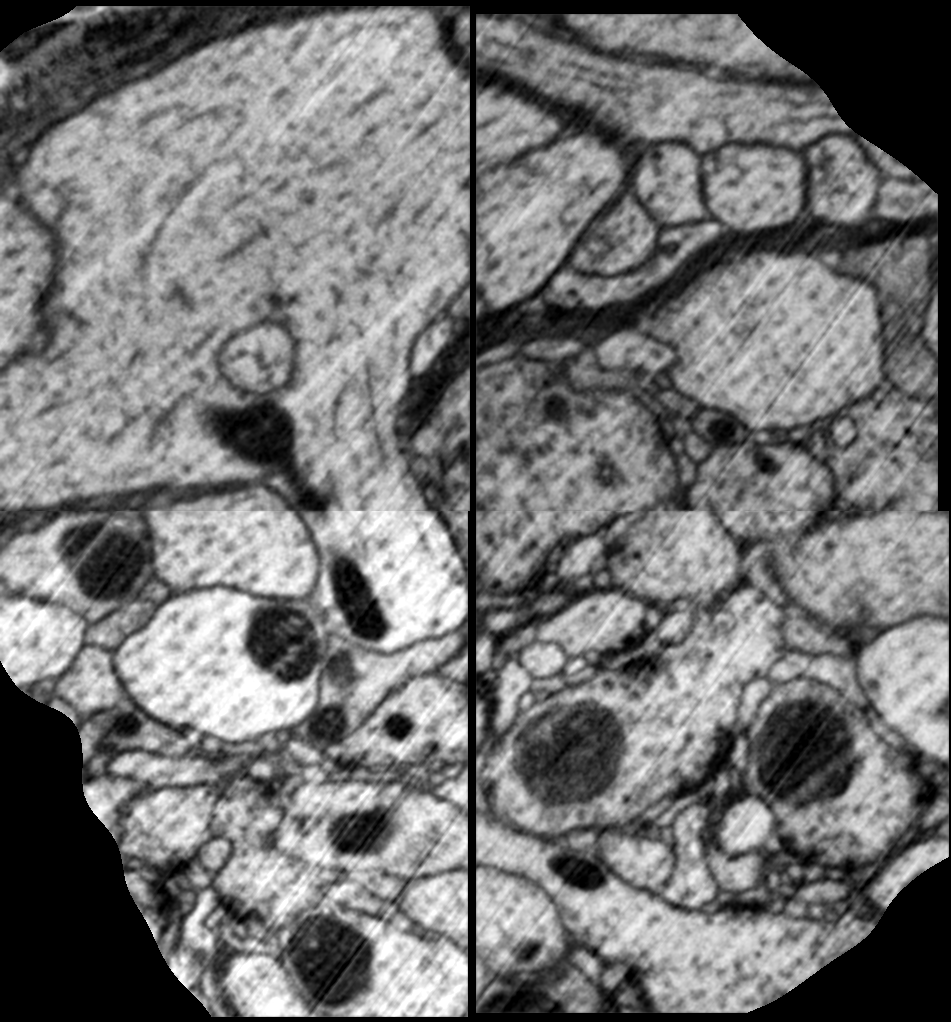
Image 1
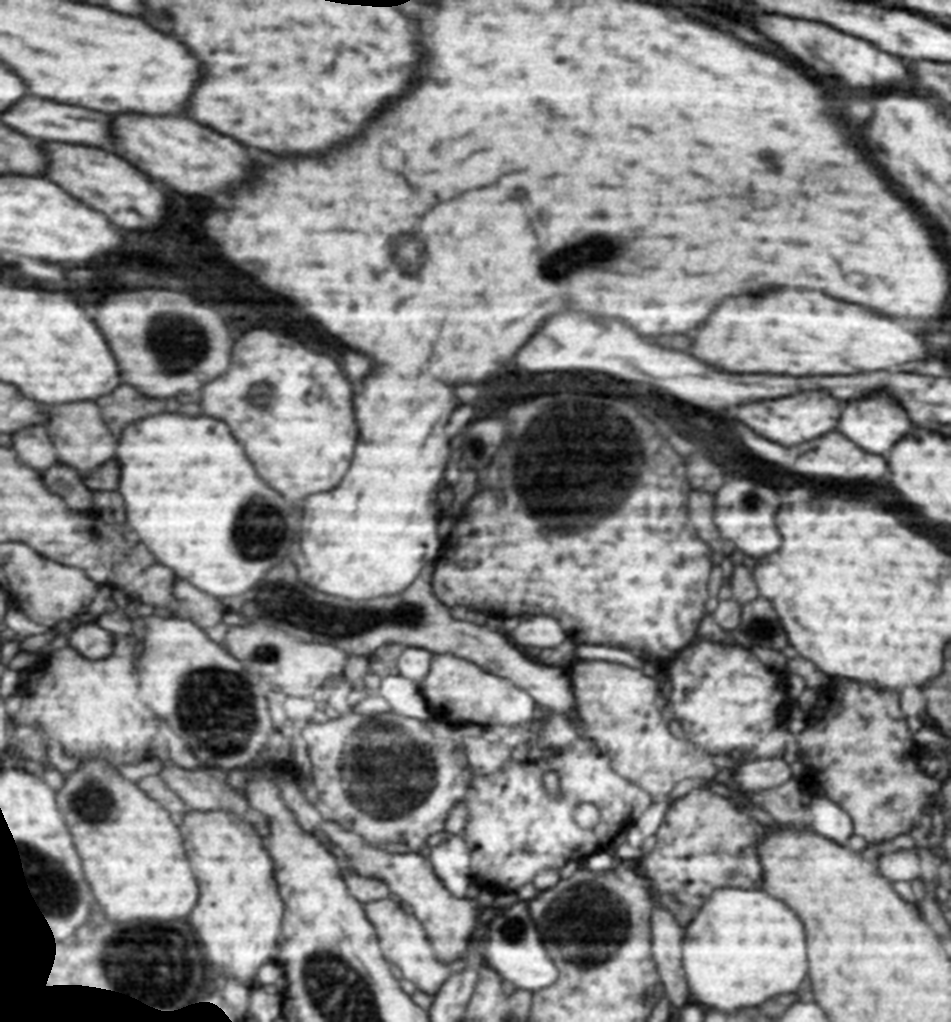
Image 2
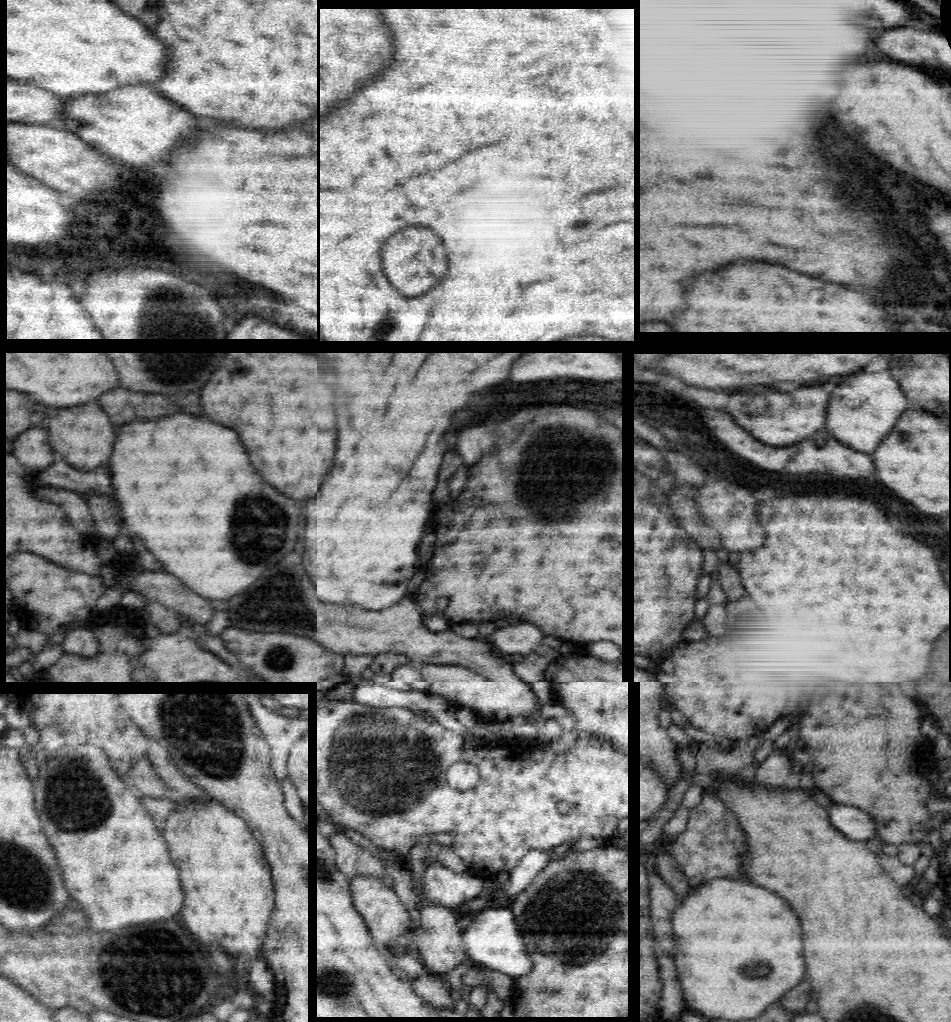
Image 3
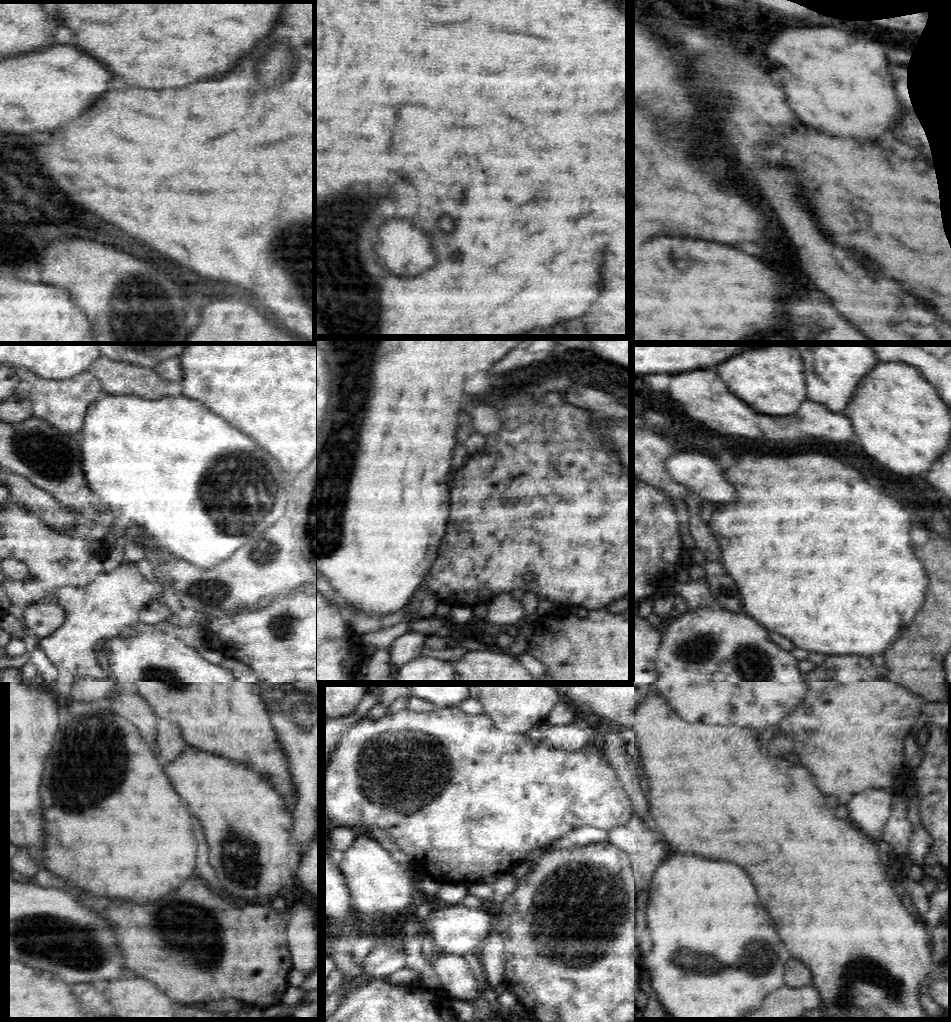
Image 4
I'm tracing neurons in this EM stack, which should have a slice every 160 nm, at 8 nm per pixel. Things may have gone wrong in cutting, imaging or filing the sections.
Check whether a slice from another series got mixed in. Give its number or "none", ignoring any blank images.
none

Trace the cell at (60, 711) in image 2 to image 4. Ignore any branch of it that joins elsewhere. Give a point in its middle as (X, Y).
(108, 606)

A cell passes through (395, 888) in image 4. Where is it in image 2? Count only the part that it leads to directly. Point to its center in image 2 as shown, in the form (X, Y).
(403, 939)

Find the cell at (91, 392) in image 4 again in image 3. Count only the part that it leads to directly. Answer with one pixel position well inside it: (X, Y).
(84, 436)

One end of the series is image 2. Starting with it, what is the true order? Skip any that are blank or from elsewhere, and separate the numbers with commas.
2, 3, 1, 4

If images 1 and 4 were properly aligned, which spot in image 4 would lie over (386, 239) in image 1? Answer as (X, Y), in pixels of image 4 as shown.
(576, 236)

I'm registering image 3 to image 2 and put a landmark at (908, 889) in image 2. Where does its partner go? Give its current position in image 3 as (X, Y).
(914, 888)

